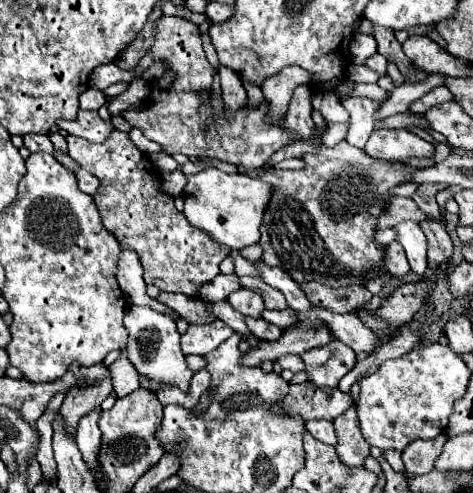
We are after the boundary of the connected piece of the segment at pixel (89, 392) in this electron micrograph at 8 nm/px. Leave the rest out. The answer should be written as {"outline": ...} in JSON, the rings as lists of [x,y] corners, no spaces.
{"outline":[[[109,379],[109,381],[101,381],[101,385],[93,385],[93,387],[79,385],[77,389],[73,389],[73,393],[67,393],[67,397],[59,409],[65,429],[75,437],[77,421],[81,417],[85,417],[89,411],[93,411],[97,405],[101,405],[101,401],[105,397],[109,397],[111,391],[113,391],[113,387],[111,387],[111,379]]]}

